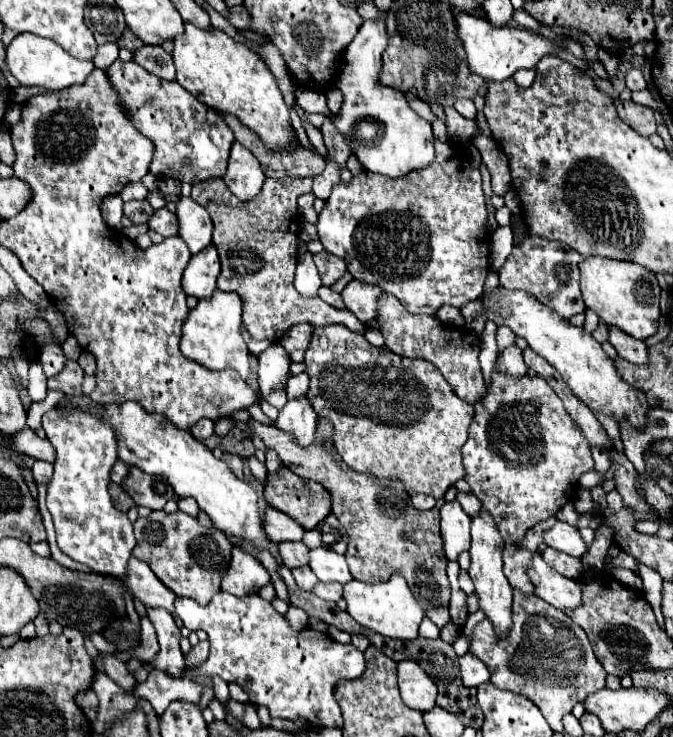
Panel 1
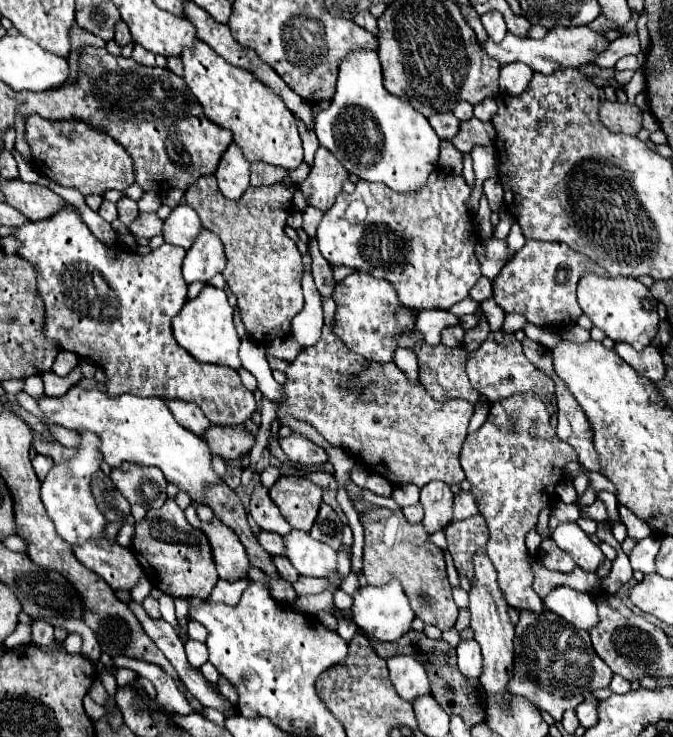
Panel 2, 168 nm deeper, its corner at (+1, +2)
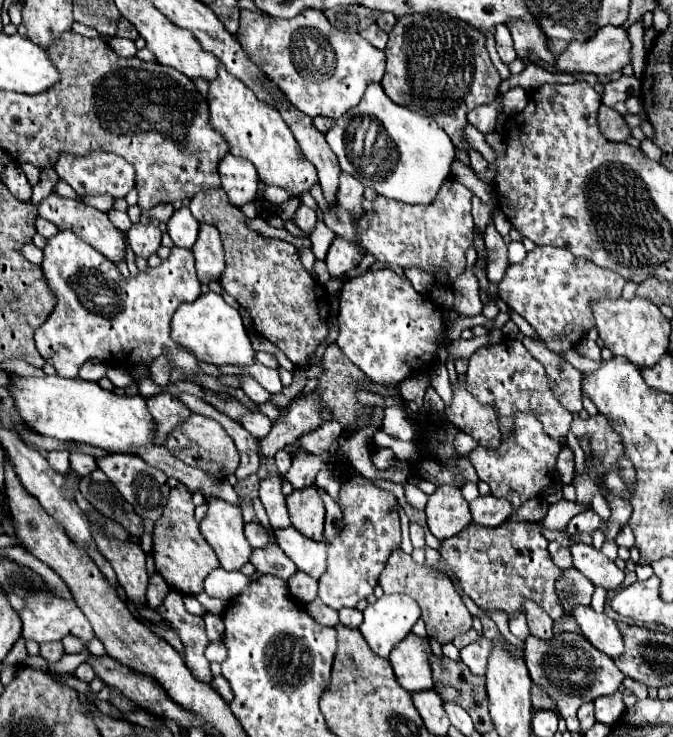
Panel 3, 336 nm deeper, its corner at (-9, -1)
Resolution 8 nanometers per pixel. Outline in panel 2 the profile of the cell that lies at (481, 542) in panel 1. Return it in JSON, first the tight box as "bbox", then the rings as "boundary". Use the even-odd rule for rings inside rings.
{"bbox":[470,550,514,694],"boundary":[[[480,550],[474,554],[474,582],[470,588],[470,614],[472,614],[472,630],[474,640],[482,646],[482,658],[484,658],[484,672],[480,676],[480,684],[488,694],[506,694],[506,682],[512,674],[512,660],[514,660],[514,624],[508,616],[508,604],[502,596],[502,588],[498,584],[498,572],[494,564],[490,564],[490,558],[486,556],[486,550]]]}

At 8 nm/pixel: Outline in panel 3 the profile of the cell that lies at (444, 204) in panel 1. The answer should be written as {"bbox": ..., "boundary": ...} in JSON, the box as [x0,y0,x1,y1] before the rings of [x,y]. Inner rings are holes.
{"bbox":[326,179,474,281],"boundary":[[[446,179],[436,195],[436,201],[430,205],[408,205],[378,195],[374,199],[376,213],[366,213],[358,221],[358,241],[348,243],[342,237],[334,239],[326,255],[328,273],[332,277],[340,277],[346,271],[358,267],[362,249],[366,249],[386,265],[422,267],[428,273],[434,273],[434,267],[442,267],[452,281],[458,279],[466,269],[464,253],[472,245],[474,221],[470,215],[470,199],[472,191],[456,179]]]}

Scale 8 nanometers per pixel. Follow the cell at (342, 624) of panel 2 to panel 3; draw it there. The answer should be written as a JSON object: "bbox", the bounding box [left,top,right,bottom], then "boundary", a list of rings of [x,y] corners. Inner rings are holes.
{"bbox":[340,609,362,627],"boundary":[[[340,609],[340,623],[346,627],[358,627],[362,623],[362,613],[358,609]]]}

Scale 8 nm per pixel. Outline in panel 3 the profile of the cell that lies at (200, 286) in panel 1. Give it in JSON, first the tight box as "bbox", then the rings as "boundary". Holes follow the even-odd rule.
{"bbox":[192,225,224,283],"boundary":[[[200,225],[198,239],[192,247],[200,283],[216,281],[224,273],[224,249],[218,229],[214,225]]]}

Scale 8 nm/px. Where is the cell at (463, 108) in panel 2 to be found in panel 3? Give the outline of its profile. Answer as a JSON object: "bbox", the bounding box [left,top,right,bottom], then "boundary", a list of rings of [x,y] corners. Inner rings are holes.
{"bbox":[468,105,496,133],"boundary":[[[480,105],[468,113],[468,123],[480,129],[482,133],[492,133],[496,125],[496,107],[494,105]]]}

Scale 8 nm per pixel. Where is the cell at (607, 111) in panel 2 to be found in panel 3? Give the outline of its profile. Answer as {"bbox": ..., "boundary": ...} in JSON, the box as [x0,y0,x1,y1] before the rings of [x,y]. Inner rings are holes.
{"bbox":[598,105,630,141],"boundary":[[[600,105],[598,127],[608,141],[626,141],[630,137],[630,129],[622,121],[622,115],[606,105]]]}

